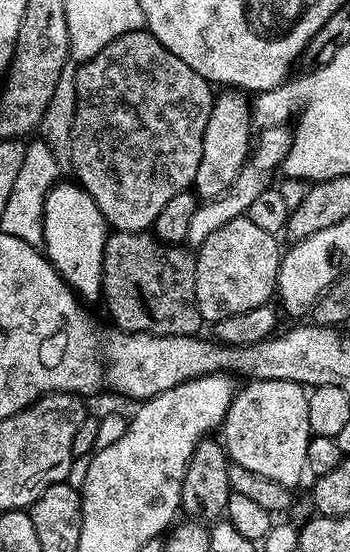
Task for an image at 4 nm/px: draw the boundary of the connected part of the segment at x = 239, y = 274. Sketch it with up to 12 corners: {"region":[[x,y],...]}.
{"region":[[247,215],[198,247],[205,322],[273,300],[282,248]]}

